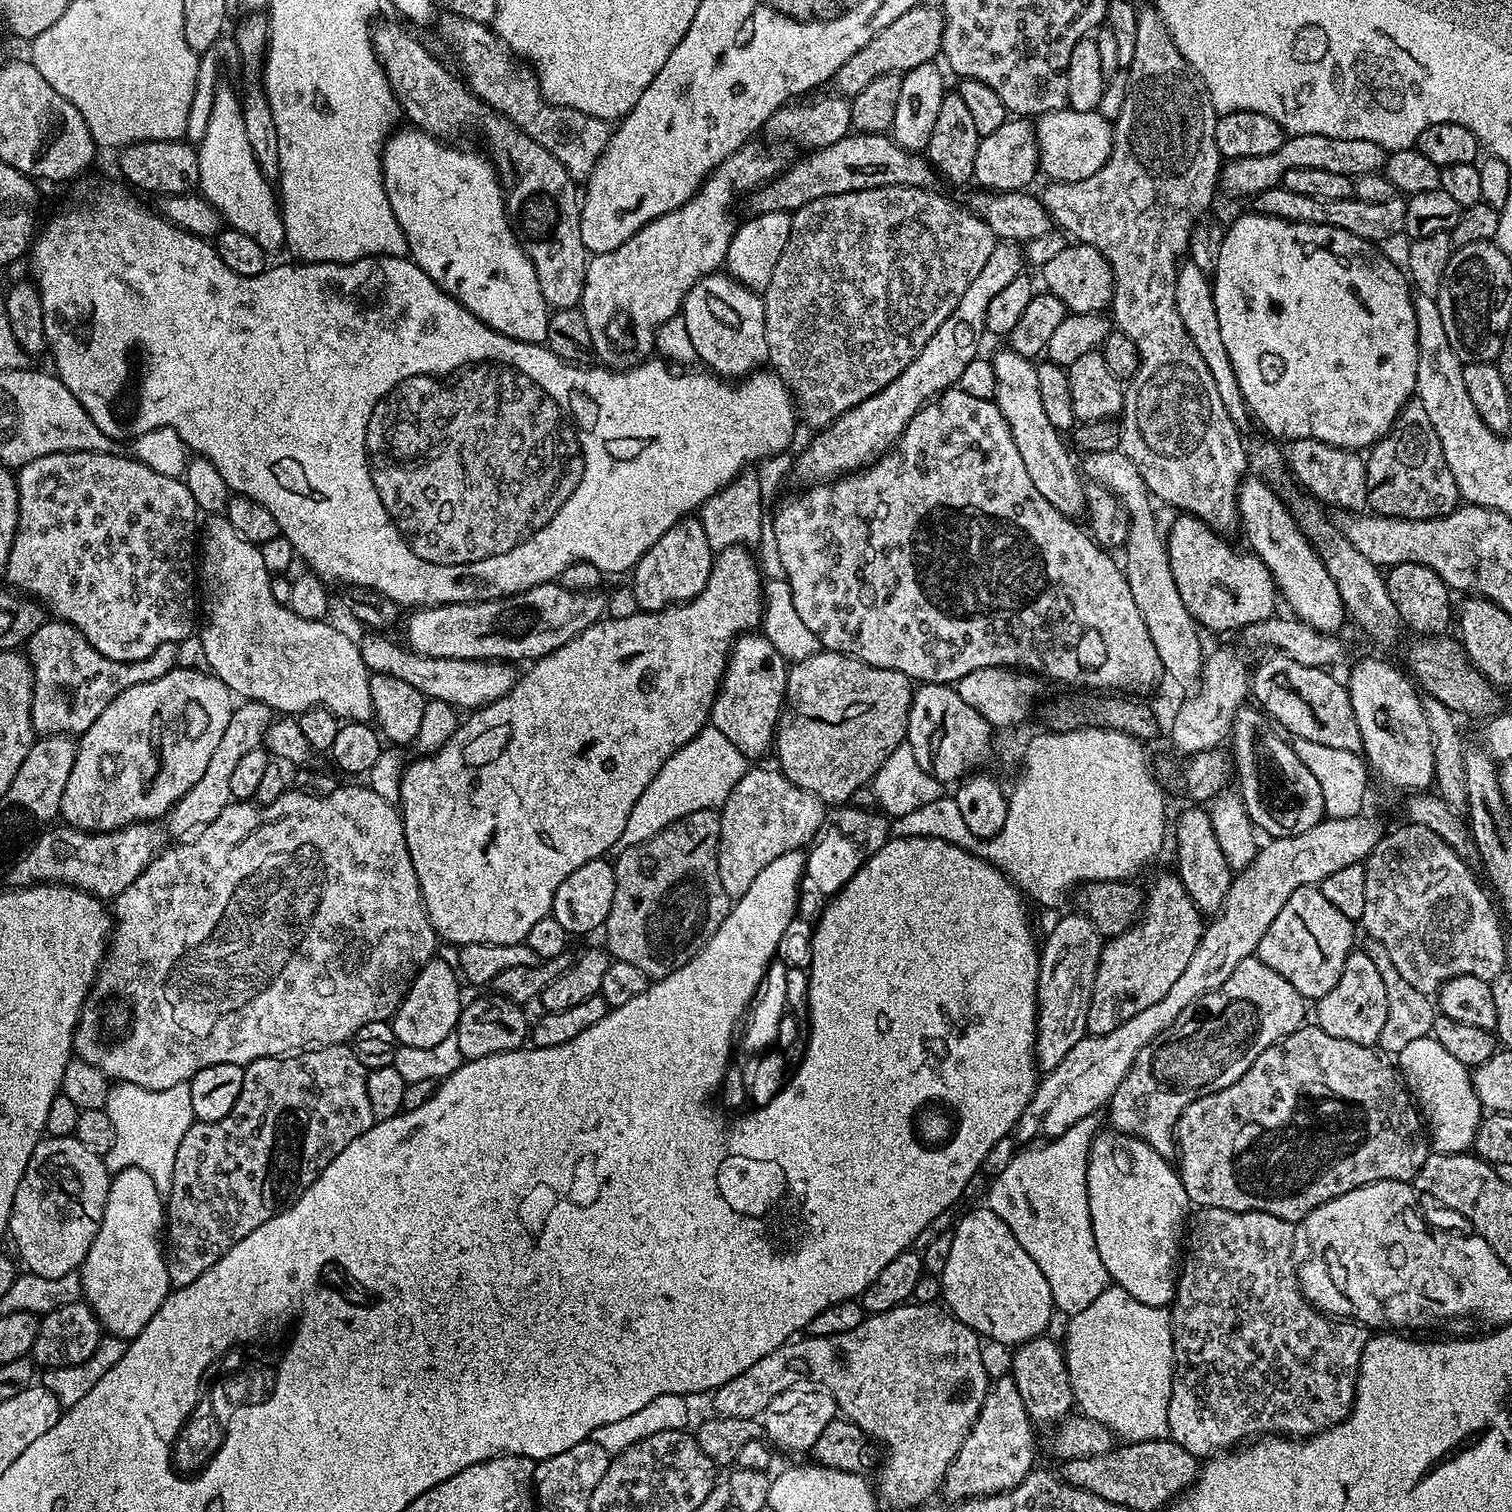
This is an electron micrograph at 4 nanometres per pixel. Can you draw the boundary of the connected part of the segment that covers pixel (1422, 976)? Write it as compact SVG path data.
M1409 822L1402 824L1389 836L1388 833L1381 835L1372 853L1363 861L1366 910L1362 927L1369 932L1367 935L1382 942L1398 974L1402 974L1414 990L1429 997L1439 993L1443 984L1455 976L1473 976L1490 982L1496 976L1505 975L1506 940L1500 929L1502 920L1485 885L1472 877L1473 869L1434 830Z

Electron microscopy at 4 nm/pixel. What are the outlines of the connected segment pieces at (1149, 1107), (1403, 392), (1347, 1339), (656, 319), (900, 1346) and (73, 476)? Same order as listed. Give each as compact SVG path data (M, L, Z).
M1253 954L1247 956L1238 966L1234 966L1234 974L1218 986L1210 994L1198 998L1178 1018L1174 1018L1172 1025L1162 1034L1158 1034L1134 1058L1126 1078L1122 1078L1122 1086L1114 1090L1112 1099L1106 1105L1108 1120L1115 1131L1125 1136L1136 1136L1139 1140L1145 1140L1160 1156L1172 1158L1177 1155L1176 1147L1176 1119L1198 1098L1206 1094L1214 1094L1230 1082L1238 1082L1242 1074L1270 1046L1274 1046L1283 1036L1289 1032L1298 1030L1305 1023L1304 1007L1306 1001L1304 997L1282 978L1282 974L1277 974L1262 962L1260 957Z
M1251 214L1252 216L1240 216L1232 225L1227 225L1224 237L1222 238L1219 251L1218 264L1215 272L1211 274L1212 297L1214 298L1214 310L1218 310L1218 330L1222 330L1222 343L1226 346L1226 354L1230 354L1230 362L1234 366L1234 374L1238 378L1238 386L1244 395L1244 402L1248 405L1249 413L1269 432L1272 436L1284 436L1285 441L1301 440L1302 438L1314 438L1318 442L1333 444L1339 448L1351 448L1353 450L1368 450L1372 445L1377 444L1390 429L1398 414L1413 399L1416 390L1416 379L1418 378L1418 326L1416 325L1416 311L1412 305L1414 299L1413 289L1406 275L1405 269L1400 268L1384 252L1379 252L1377 245L1370 240L1363 240L1346 230L1338 230L1334 226L1314 226L1313 224L1295 224L1289 220L1283 220L1277 216L1265 216L1263 214Z
M1202 1208L1195 1216L1186 1232L1186 1247L1182 1252L1182 1263L1179 1265L1176 1281L1176 1299L1170 1305L1173 1365L1172 1393L1168 1403L1169 1437L1191 1456L1207 1458L1243 1445L1249 1438L1260 1438L1265 1434L1289 1438L1315 1436L1317 1432L1323 1432L1324 1429L1333 1428L1335 1424L1342 1422L1350 1414L1356 1397L1360 1359L1370 1332L1355 1320L1333 1318L1318 1311L1306 1299L1300 1288L1297 1265L1292 1265L1292 1247L1296 1244L1296 1236L1298 1240L1297 1229L1296 1232L1292 1229L1295 1228L1293 1221L1265 1212L1235 1212L1221 1208Z
M746 143L734 154L730 154L730 158L721 162L703 186L685 204L678 206L678 210L650 222L645 228L638 230L638 234L622 242L622 246L609 252L595 253L589 259L588 266L584 269L584 289L578 307L586 318L586 327L590 329L590 342L594 342L596 351L595 359L603 367L623 370L632 368L635 364L643 364L653 355L656 332L662 322L674 318L683 309L686 294L702 277L721 271L728 259L732 234L738 227L737 221L728 217L728 207L735 202L736 195L738 200L741 194L767 184L786 167L784 152L780 149L783 147L756 143Z
M909 1302L900 1304L889 1312L877 1312L865 1315L864 1321L858 1326L854 1326L854 1330L846 1330L846 1334L808 1336L807 1338L793 1339L791 1342L782 1345L778 1350L766 1354L766 1358L754 1362L754 1366L750 1366L750 1370L742 1370L742 1374L738 1374L738 1378L730 1378L730 1382L726 1382L721 1388L716 1389L711 1400L713 1399L712 1404L716 1407L714 1409L715 1415L750 1420L764 1413L766 1406L770 1406L770 1402L774 1402L774 1398L778 1398L778 1394L782 1390L797 1387L801 1383L800 1375L812 1376L811 1383L813 1385L823 1388L825 1392L829 1392L836 1399L836 1407L843 1419L857 1424L865 1436L871 1438L875 1443L877 1440L884 1447L884 1461L880 1464L880 1473L877 1474L876 1480L874 1479L874 1488L878 1493L879 1499L883 1503L885 1500L892 1508L917 1507L916 1509L919 1509L921 1505L931 1501L935 1497L932 1496L935 1492L939 1493L941 1491L944 1483L944 1475L950 1466L950 1462L954 1462L954 1458L966 1438L966 1434L970 1434L972 1423L978 1418L978 1414L982 1410L982 1402L986 1398L990 1387L990 1375L988 1376L988 1368L984 1365L984 1356L980 1353L980 1344L982 1344L981 1337L973 1329L967 1328L963 1322L956 1320L943 1307L936 1304Z
M59 452L46 454L46 458L34 458L34 462L20 465L15 473L18 490L18 526L14 542L10 546L7 583L23 595L39 600L55 619L73 624L90 646L111 660L141 660L158 646L178 645L193 635L198 624L198 509L185 481L180 478L158 474L142 461L128 454L115 456L101 452Z

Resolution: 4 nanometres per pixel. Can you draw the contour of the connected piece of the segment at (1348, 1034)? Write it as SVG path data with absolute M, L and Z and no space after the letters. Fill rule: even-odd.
M1353 950L1346 958L1346 966L1342 966L1342 978L1321 1000L1315 1001L1315 1023L1326 1034L1334 1034L1334 1038L1346 1038L1346 1042L1379 1045L1382 1025L1386 1022L1388 1003L1386 1002L1386 986L1382 986L1382 974L1370 962L1367 951Z

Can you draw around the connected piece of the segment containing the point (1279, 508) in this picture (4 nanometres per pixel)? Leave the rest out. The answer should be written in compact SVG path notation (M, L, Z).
M1256 474L1240 482L1236 501L1240 511L1240 528L1248 539L1247 547L1259 556L1266 570L1270 570L1283 603L1285 600L1292 607L1291 615L1295 619L1306 622L1319 632L1339 633L1339 628L1346 623L1346 613L1338 586L1327 573L1311 542L1300 531L1289 505L1284 505L1273 490L1268 481Z

